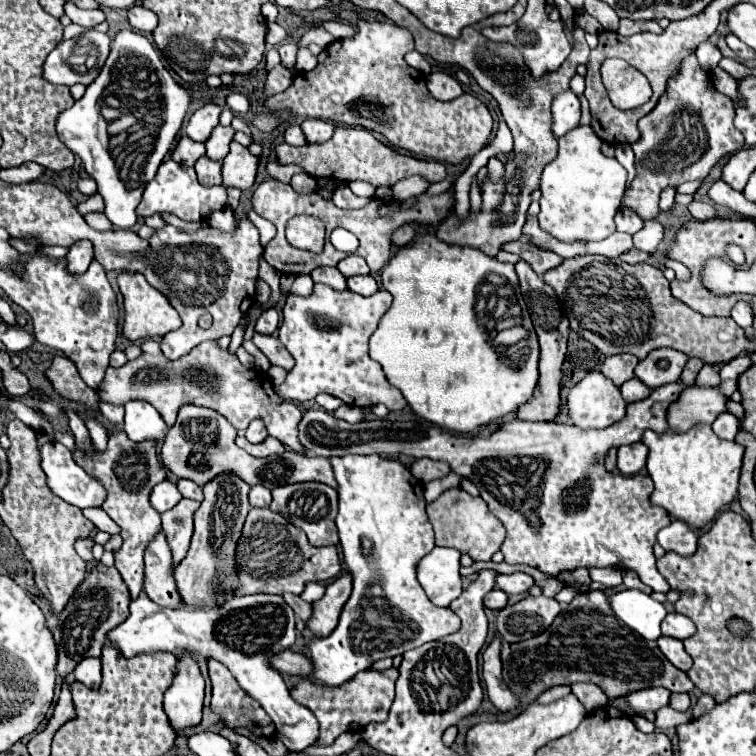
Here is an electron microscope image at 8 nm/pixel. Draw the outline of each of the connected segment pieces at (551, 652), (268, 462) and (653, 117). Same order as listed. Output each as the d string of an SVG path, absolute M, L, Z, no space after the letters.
M599 590L577 594L571 604L557 616L551 628L543 634L509 644L503 640L501 648L503 680L509 690L519 698L521 706L533 704L539 694L559 684L593 682L609 698L629 694L633 690L663 686L671 692L691 692L693 682L685 672L677 670L651 640L641 638L627 628L609 608L607 596Z
M185 404L179 410L177 422L169 428L163 440L161 460L165 468L173 472L177 478L189 478L199 486L207 484L217 474L235 472L249 486L265 484L265 488L269 490L273 490L275 486L293 484L293 482L323 482L331 488L337 488L333 468L327 458L305 456L293 450L285 450L283 454L271 454L267 458L255 458L235 444L235 436L237 436L237 430L219 412L209 410L205 406Z
M691 54L689 58L685 58L681 62L679 74L675 78L669 80L667 86L667 94L671 98L667 114L669 114L669 132L673 134L673 138L661 138L661 100L657 102L657 106L653 108L653 112L649 112L649 116L643 116L639 120L639 132L641 138L637 142L633 142L633 152L635 152L635 178L631 180L631 184L627 186L625 194L623 194L623 206L631 208L637 216L641 216L643 220L653 220L659 214L659 194L667 188L667 186L679 186L683 182L689 180L705 180L707 174L711 172L711 168L727 154L737 152L739 148L743 148L743 136L741 132L733 126L733 116L735 116L735 108L731 104L731 100L719 92L711 92L705 86L705 76L707 72L701 70L695 54Z

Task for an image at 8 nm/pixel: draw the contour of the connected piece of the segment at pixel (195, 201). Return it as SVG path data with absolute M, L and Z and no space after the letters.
M165 160L159 166L159 172L155 176L155 180L151 180L143 192L143 198L137 206L137 216L151 216L155 212L169 212L175 214L177 218L185 220L185 222L201 222L209 218L209 212L221 210L227 206L227 188L223 184L213 186L213 188L205 188L197 176L195 170L183 164L177 164L175 160Z

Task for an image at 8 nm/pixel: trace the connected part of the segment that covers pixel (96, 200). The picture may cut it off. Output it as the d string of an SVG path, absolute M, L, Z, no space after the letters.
M93 194L93 196L89 196L85 202L77 204L77 212L81 212L81 216L85 216L87 212L103 212L101 196L99 196L99 194Z

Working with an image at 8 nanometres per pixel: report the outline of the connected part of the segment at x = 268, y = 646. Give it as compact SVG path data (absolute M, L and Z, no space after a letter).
M141 592L141 596L131 602L129 610L129 618L113 628L107 636L107 640L117 646L125 658L151 652L173 652L175 656L179 656L181 652L189 652L201 654L205 658L215 658L231 670L239 686L251 698L255 698L273 718L277 736L289 750L301 752L317 740L317 718L309 708L297 704L291 698L281 674L269 664L275 652L283 652L295 642L295 614L281 596L253 594L231 598L217 608L173 610L153 604L153 600L149 600L149 596Z

